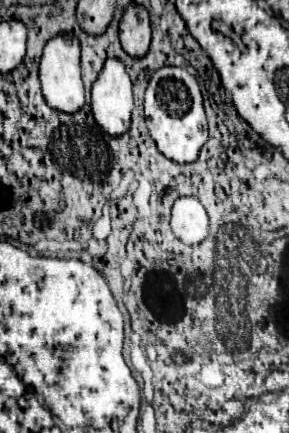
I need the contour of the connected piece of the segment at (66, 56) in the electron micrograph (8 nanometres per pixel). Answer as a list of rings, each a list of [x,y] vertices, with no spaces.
[[[54,36],[42,54],[40,60],[40,82],[46,104],[54,110],[76,114],[84,106],[84,84],[80,76],[80,44],[76,36]]]

